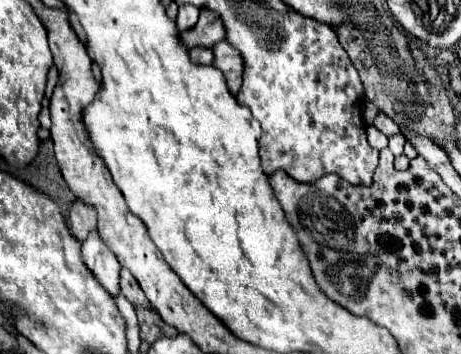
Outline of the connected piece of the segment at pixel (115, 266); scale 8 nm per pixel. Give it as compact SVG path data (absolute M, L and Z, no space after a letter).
M97 230L89 232L87 240L83 242L81 252L83 252L83 260L85 260L87 268L91 268L91 272L95 272L95 276L103 284L103 288L111 296L115 296L119 292L119 268L121 268L121 264L115 258L115 254L111 254L111 250L103 244Z

